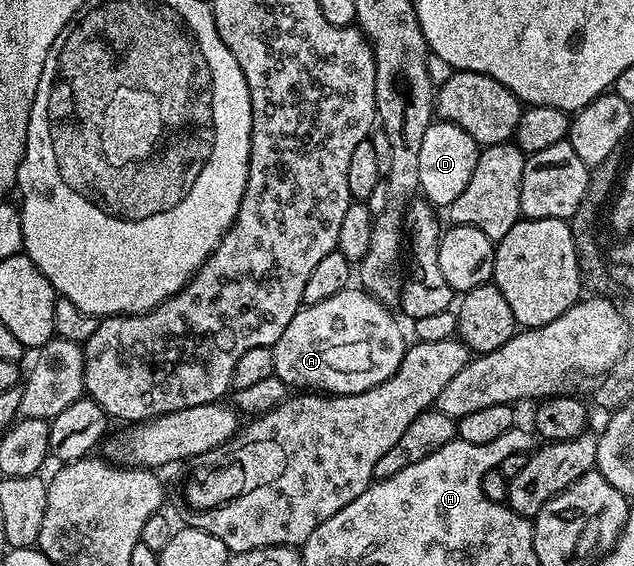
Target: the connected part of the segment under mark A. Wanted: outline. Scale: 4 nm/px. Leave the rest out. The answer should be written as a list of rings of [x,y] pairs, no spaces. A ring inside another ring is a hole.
[[[347,286],[324,302],[307,304],[288,322],[284,334],[272,346],[274,353],[274,375],[279,376],[291,389],[317,390],[322,394],[354,396],[357,392],[372,390],[380,386],[400,366],[408,347],[408,339],[387,305],[381,304],[375,296],[358,286]]]

